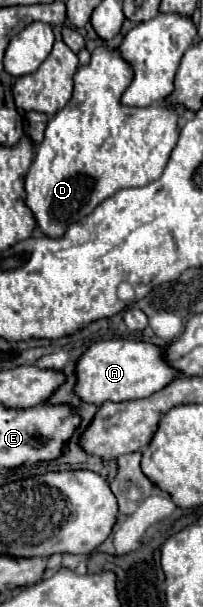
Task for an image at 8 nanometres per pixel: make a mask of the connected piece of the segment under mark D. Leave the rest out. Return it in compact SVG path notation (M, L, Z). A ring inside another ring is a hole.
M96 47L90 63L80 65L74 73L74 93L68 105L58 111L46 125L44 141L40 143L32 167L26 175L26 205L36 215L38 227L48 237L60 237L68 225L80 217L86 217L104 199L126 187L140 187L140 183L152 183L158 179L170 159L178 141L178 111L168 105L152 107L128 107L120 103L122 93L134 79L130 63L122 57L120 49Z

